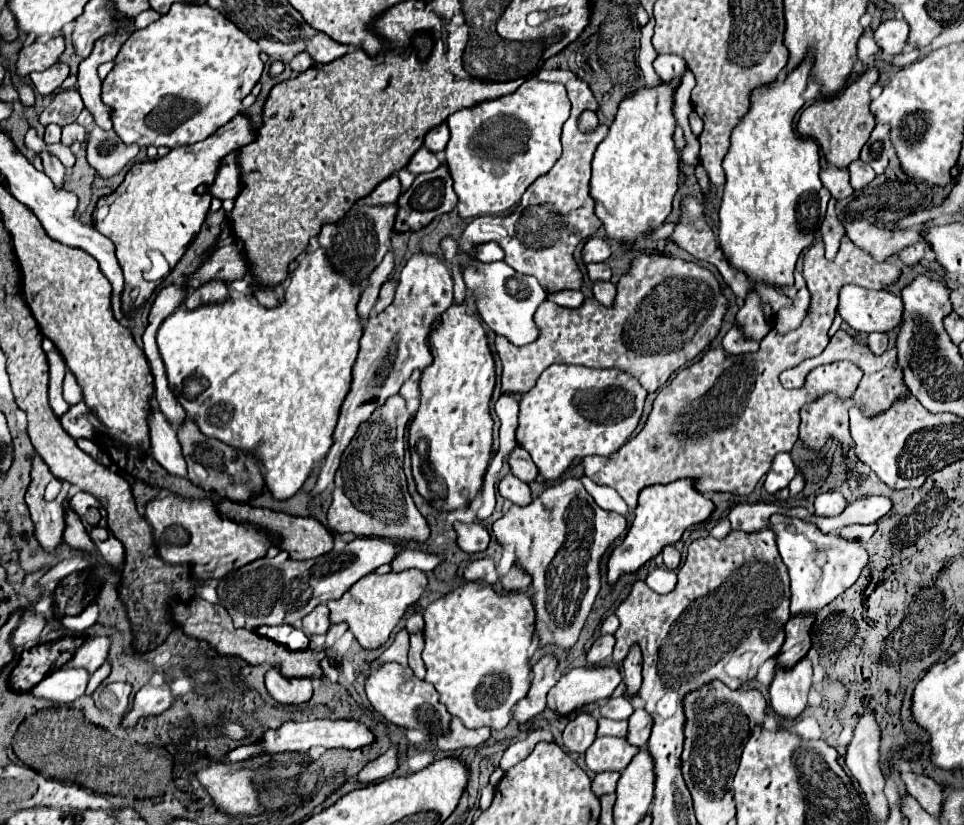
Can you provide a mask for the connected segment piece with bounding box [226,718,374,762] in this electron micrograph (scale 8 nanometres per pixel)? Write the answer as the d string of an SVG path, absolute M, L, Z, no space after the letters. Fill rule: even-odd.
M306 720L306 722L286 722L282 724L280 728L272 730L264 730L262 738L254 744L244 744L244 746L238 746L234 750L230 750L226 754L226 758L230 762L246 762L250 760L252 756L258 756L258 754L278 754L278 752L308 752L310 748L314 746L322 746L322 748L362 748L362 746L368 746L374 742L374 736L372 732L360 724L360 722L354 722L354 720Z

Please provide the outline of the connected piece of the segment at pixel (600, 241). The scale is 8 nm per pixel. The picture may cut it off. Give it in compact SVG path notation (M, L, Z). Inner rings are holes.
M594 236L594 238L590 238L590 240L584 244L580 256L582 256L582 262L584 262L584 264L604 262L604 260L610 256L610 244L608 244L604 238L596 238L596 236Z

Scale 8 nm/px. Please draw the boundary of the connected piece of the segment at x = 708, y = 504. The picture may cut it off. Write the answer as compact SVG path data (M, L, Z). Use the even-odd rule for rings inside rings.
M692 478L676 480L676 482L670 482L670 484L656 484L656 486L648 486L646 490L642 490L640 496L638 496L638 506L636 506L632 526L626 532L626 540L622 542L622 546L618 546L612 552L612 556L608 560L608 580L610 580L610 584L616 582L620 578L620 574L634 572L646 560L652 560L654 556L658 556L660 550L666 544L678 542L682 532L688 526L704 522L712 512L714 512L714 502L708 500L704 494L700 494L694 488Z

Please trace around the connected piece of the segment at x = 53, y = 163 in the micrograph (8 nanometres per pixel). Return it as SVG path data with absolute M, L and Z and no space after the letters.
M42 152L40 158L42 158L42 164L44 164L44 174L54 182L56 188L62 188L62 180L64 180L64 172L66 172L62 162L48 152Z

